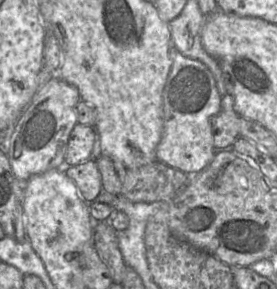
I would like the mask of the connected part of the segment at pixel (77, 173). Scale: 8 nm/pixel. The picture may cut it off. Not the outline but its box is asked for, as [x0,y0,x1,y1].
[65,159,103,203]

